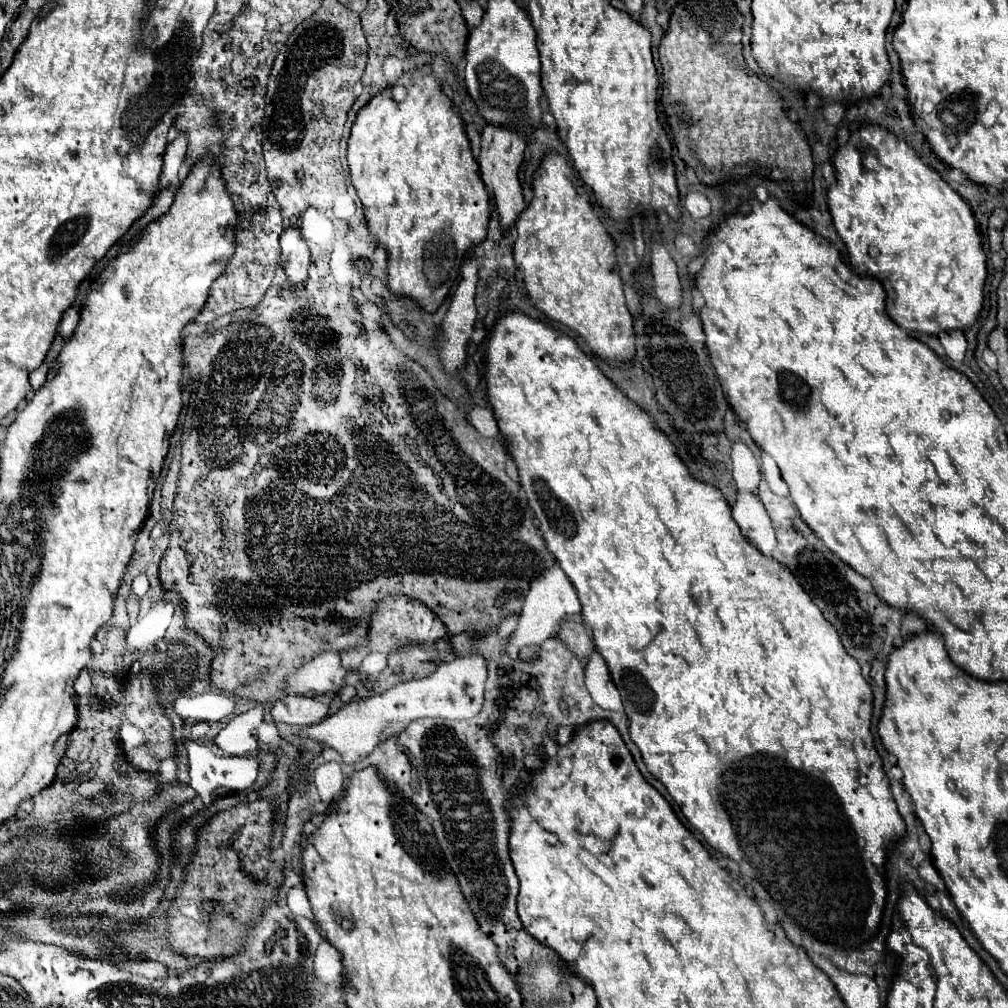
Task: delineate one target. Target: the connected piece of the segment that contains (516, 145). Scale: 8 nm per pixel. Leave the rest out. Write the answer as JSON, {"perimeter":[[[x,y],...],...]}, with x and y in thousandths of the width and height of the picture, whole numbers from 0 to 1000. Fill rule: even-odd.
{"perimeter":[[[482,123],[480,125],[478,149],[474,155],[474,163],[476,163],[478,179],[480,179],[482,187],[486,188],[486,194],[494,206],[498,226],[508,224],[510,216],[522,206],[522,200],[518,194],[518,185],[514,179],[514,167],[520,157],[520,149],[522,149],[522,137],[514,131],[510,131],[510,127],[498,127],[496,123]]]}

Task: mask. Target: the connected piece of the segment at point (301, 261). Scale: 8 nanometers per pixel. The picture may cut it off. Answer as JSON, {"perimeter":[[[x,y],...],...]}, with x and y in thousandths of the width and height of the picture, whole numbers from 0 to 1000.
{"perimeter":[[[290,224],[278,232],[278,246],[280,246],[280,264],[290,280],[300,280],[306,276],[308,264],[308,248],[304,238],[300,236],[298,226]]]}

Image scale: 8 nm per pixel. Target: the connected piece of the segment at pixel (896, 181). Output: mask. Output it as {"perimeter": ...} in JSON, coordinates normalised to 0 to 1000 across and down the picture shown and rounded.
{"perimeter":[[[855,123],[837,145],[831,145],[825,165],[829,181],[821,185],[819,198],[827,224],[851,272],[867,274],[875,280],[881,313],[897,327],[919,331],[962,323],[974,308],[978,252],[958,198],[927,167],[917,163],[905,145],[875,125]]]}

